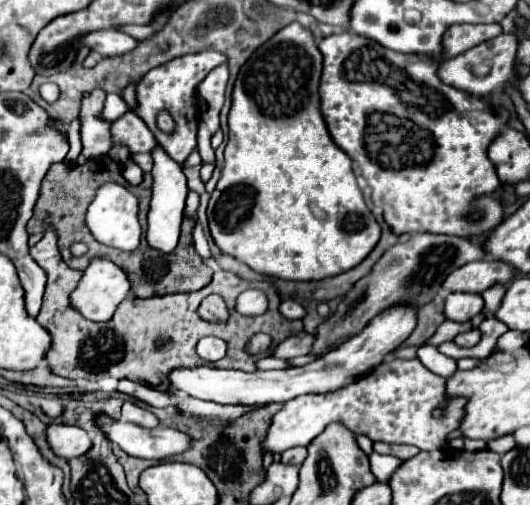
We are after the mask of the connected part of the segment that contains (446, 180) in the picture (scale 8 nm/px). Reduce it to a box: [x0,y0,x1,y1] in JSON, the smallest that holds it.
[318,23,510,240]

